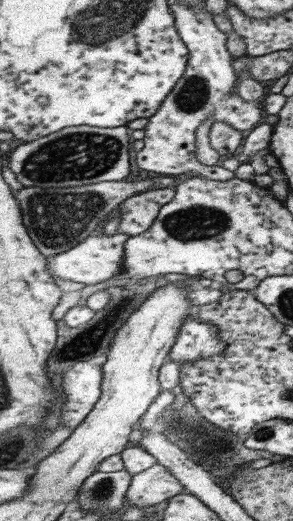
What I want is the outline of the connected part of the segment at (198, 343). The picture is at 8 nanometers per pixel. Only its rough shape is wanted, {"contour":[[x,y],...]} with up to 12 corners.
{"contour":[[192,314],[170,360],[184,365],[222,353],[219,329]]}

